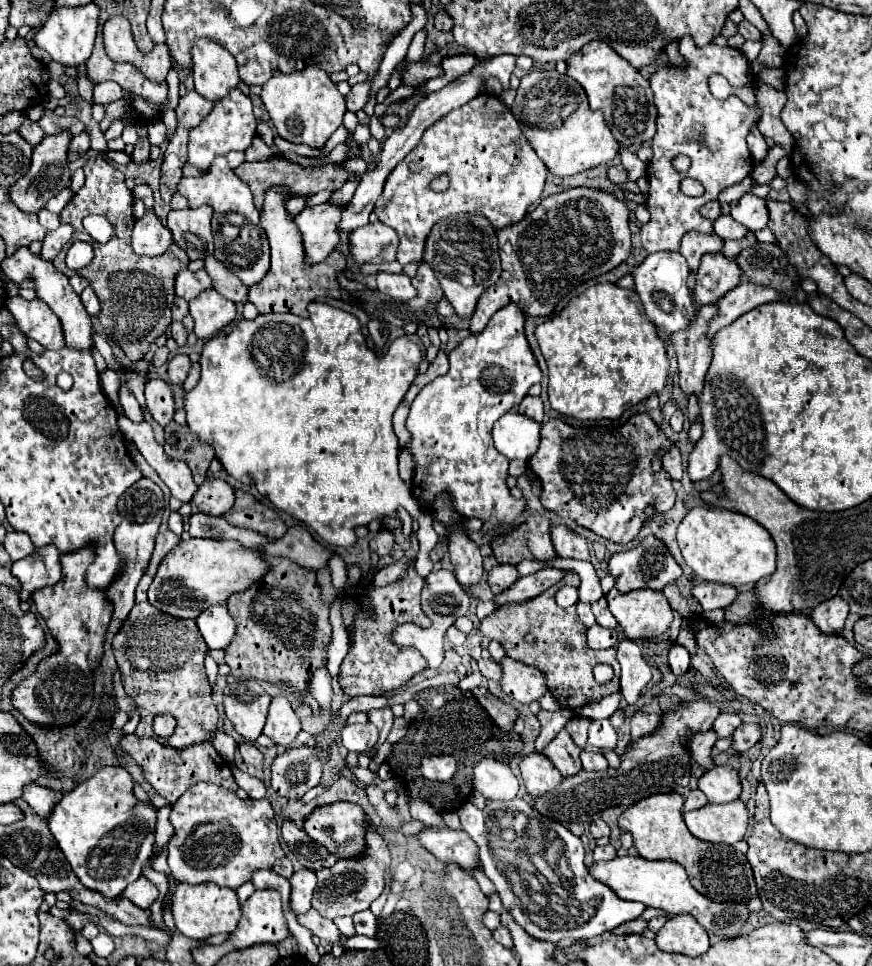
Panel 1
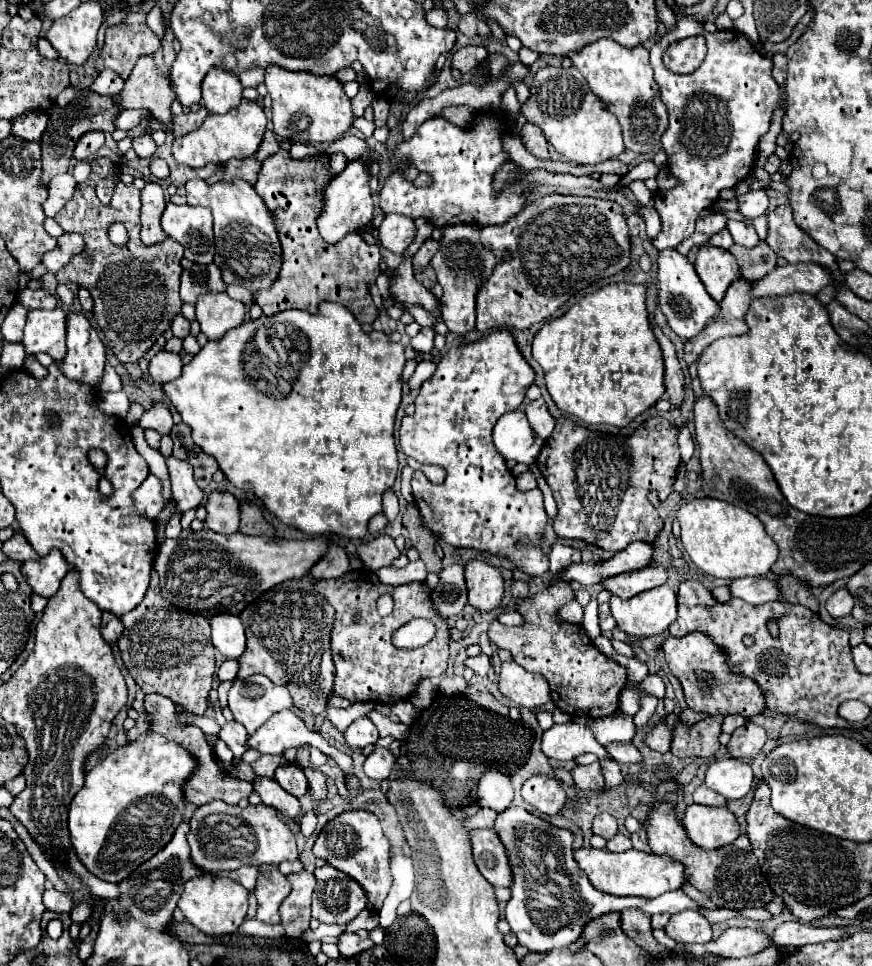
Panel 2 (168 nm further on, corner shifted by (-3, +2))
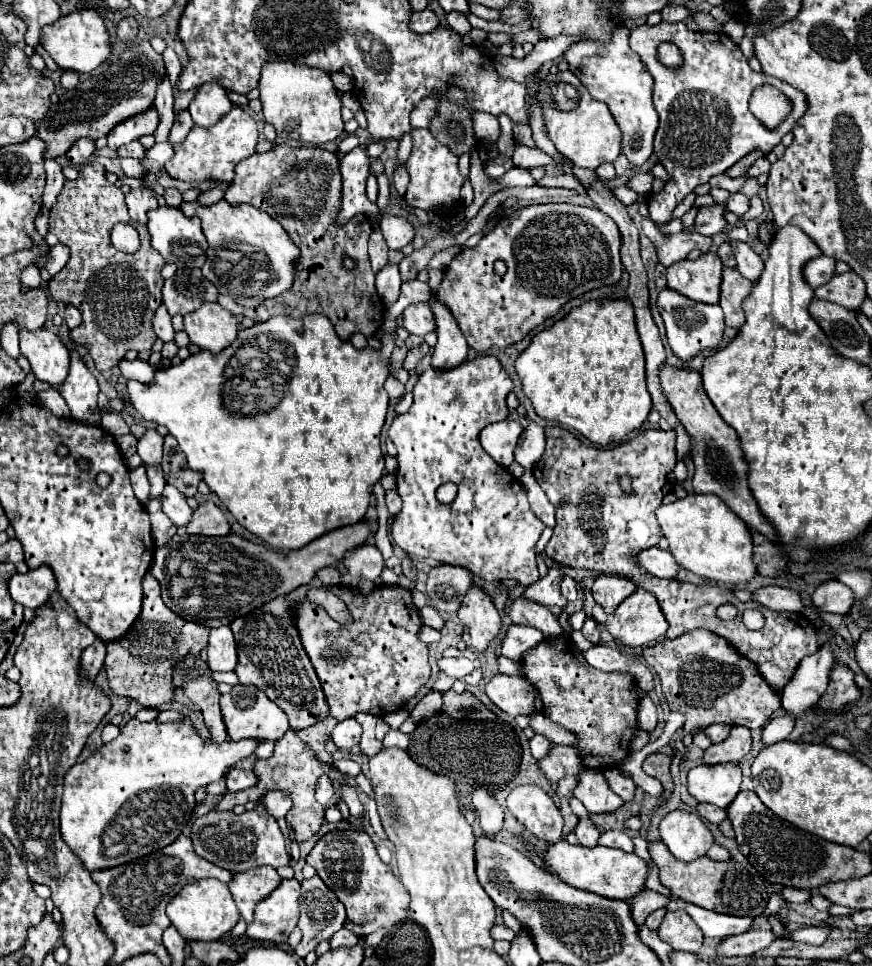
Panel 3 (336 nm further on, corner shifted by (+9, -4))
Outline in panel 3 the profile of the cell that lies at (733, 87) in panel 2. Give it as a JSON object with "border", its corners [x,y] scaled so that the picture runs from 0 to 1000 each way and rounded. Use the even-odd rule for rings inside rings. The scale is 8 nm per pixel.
{"border":[[[758,23],[753,27],[731,27],[721,41],[724,50],[735,58],[740,70],[751,83],[749,108],[756,118],[751,159],[769,182],[758,199],[744,201],[742,205],[744,224],[753,234],[772,228],[772,217],[788,201],[799,193],[811,190],[813,184],[836,176],[854,159],[868,153],[882,159],[925,114],[923,99],[916,93],[886,79],[866,75],[847,48],[829,33],[792,33],[786,23]],[[758,43],[772,43],[779,48],[786,60],[781,72],[767,72],[760,66],[753,66],[751,52]],[[875,87],[893,91],[907,106],[905,120],[886,135],[859,116],[859,101],[864,93]]]}

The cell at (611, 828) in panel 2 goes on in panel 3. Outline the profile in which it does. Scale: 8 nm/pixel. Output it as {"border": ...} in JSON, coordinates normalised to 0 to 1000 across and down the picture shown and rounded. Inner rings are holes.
{"border":[[[655,825],[653,828],[654,835],[659,844],[663,845],[664,853],[659,857],[659,863],[664,867],[664,872],[673,878],[680,878],[685,876],[685,870],[689,865],[689,861],[685,859],[682,853],[678,853],[675,849],[675,842],[671,835],[667,835],[666,829],[662,828],[659,825]]]}

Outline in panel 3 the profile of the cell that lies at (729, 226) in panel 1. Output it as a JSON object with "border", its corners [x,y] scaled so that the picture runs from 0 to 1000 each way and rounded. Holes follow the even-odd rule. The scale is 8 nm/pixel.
{"border":[[[836,248],[836,251],[838,251],[838,259],[843,259],[845,280],[857,290],[866,292],[873,286],[873,282],[875,282],[875,271],[873,271],[870,263],[866,263],[857,251],[845,251],[845,248]]]}

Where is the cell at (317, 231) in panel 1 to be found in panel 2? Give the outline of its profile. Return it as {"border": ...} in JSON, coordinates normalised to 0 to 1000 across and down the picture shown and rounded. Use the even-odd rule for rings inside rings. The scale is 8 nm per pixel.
{"border":[[[412,164],[412,166],[398,168],[396,176],[380,186],[380,190],[375,193],[375,199],[373,199],[373,215],[364,228],[370,248],[375,248],[377,253],[384,253],[396,242],[407,240],[428,228],[430,209],[428,209],[428,201],[423,197],[423,184],[425,184],[423,174],[421,174],[419,166]]]}

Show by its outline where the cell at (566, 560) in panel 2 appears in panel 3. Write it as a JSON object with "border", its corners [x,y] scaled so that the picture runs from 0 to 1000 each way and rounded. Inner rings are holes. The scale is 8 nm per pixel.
{"border":[[[630,586],[627,596],[604,607],[600,617],[625,627],[648,627],[650,621],[643,617],[643,611],[641,611],[646,598],[648,598],[648,592],[643,586]]]}

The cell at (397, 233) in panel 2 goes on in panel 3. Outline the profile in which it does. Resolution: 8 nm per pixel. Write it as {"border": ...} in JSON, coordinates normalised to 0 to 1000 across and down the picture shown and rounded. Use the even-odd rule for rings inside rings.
{"border":[[[442,222],[442,224],[437,224],[435,236],[437,236],[437,242],[439,242],[442,253],[444,253],[446,259],[464,257],[476,244],[474,234],[462,224],[444,224]]]}

